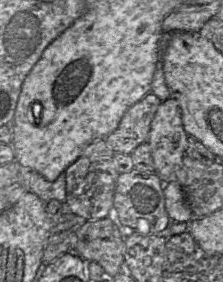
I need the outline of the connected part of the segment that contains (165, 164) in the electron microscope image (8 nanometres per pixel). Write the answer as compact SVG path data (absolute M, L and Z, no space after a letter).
M170 97L160 103L151 121L147 139L154 173L163 184L175 180L175 173L185 156L187 141L179 104Z

